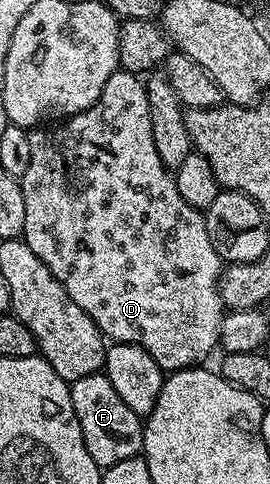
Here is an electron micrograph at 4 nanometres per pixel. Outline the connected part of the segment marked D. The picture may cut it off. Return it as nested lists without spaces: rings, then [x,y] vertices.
[[[114,71],[105,81],[105,89],[101,97],[87,111],[72,115],[58,125],[47,125],[42,129],[32,130],[29,134],[29,169],[21,177],[23,192],[25,193],[25,229],[21,236],[45,261],[45,265],[65,285],[65,293],[89,313],[89,317],[97,324],[108,340],[117,343],[132,343],[141,345],[145,353],[149,353],[157,361],[157,365],[164,373],[184,371],[187,367],[202,364],[203,359],[211,355],[211,350],[219,347],[221,321],[225,308],[219,296],[219,277],[223,273],[224,262],[219,258],[217,249],[213,249],[213,241],[209,241],[209,229],[204,212],[199,211],[181,193],[177,193],[175,176],[167,166],[157,157],[157,145],[153,141],[153,125],[151,124],[151,106],[147,100],[147,88],[144,80],[136,72]]]

